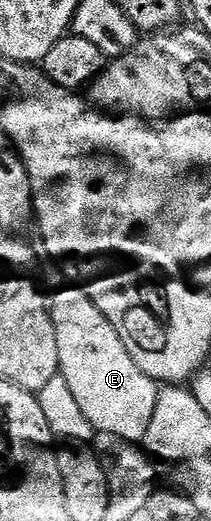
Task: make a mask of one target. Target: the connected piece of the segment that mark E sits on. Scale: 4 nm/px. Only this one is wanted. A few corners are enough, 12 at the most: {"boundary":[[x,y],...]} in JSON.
{"boundary":[[82,287],[50,297],[59,374],[96,433],[143,442],[161,386]]}

